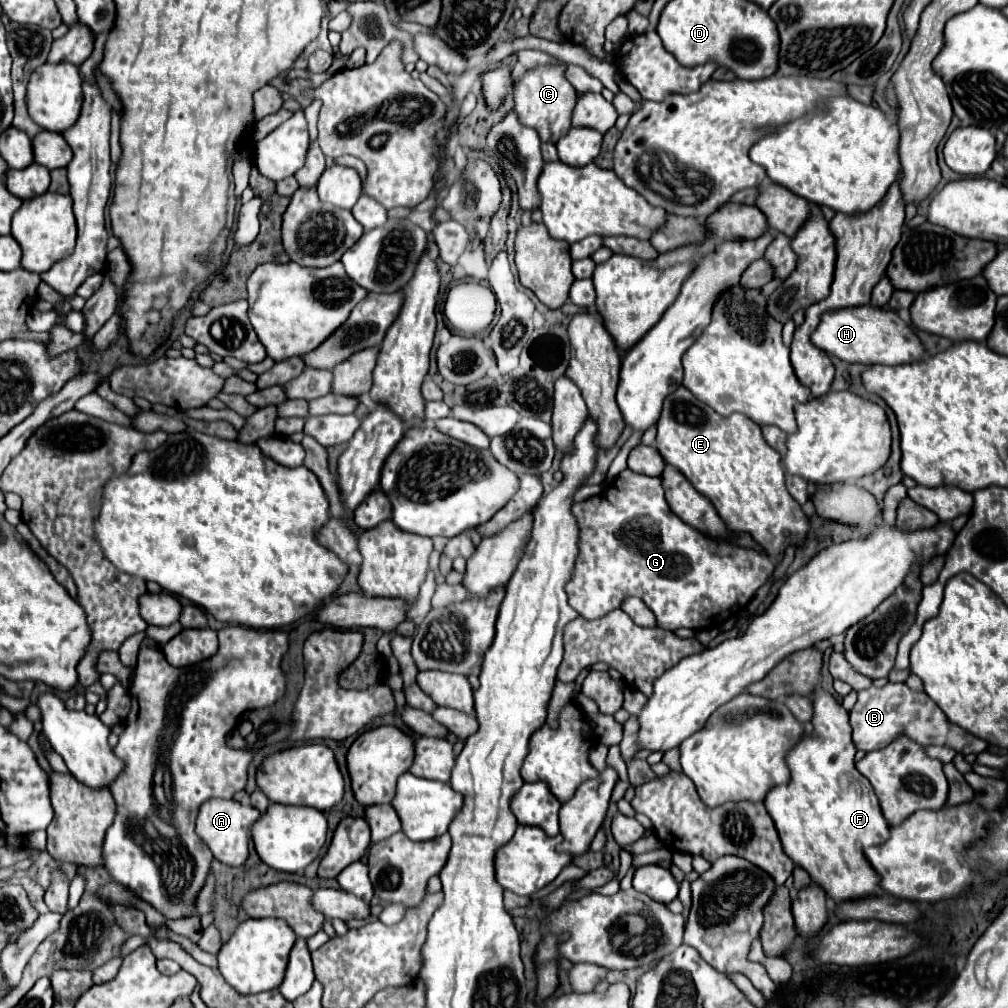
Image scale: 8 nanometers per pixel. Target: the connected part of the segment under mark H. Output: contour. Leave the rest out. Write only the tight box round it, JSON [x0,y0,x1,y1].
[812,306,924,364]

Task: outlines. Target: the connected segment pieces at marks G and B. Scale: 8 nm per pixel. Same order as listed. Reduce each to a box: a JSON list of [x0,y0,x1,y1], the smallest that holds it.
[[566,468,774,630],[850,684,988,754]]

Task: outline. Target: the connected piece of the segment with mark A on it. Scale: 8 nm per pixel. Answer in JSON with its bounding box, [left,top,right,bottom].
[196,800,260,866]

